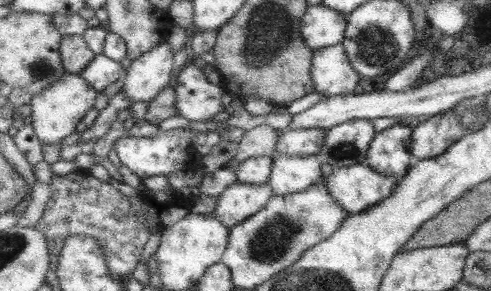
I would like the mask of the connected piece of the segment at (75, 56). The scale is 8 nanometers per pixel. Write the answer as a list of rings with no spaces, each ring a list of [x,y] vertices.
[[[65,35],[61,44],[65,69],[68,73],[81,74],[94,62],[96,52],[90,48],[84,35]]]

